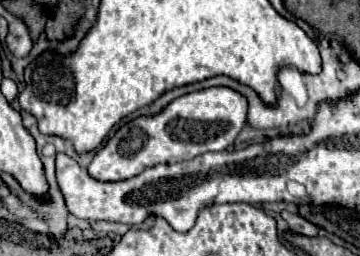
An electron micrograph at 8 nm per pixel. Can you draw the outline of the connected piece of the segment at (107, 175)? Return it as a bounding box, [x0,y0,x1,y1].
[88,87,246,181]

